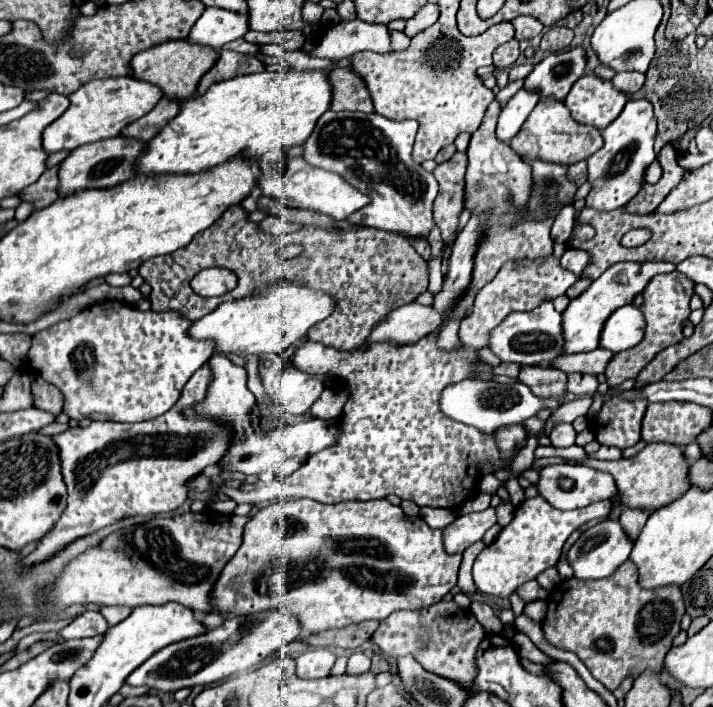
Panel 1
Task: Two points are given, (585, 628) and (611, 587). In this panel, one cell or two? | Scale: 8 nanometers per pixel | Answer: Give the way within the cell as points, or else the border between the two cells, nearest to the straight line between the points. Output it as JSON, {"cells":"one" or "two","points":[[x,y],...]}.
{"cells":"one","points":[[603,612]]}

